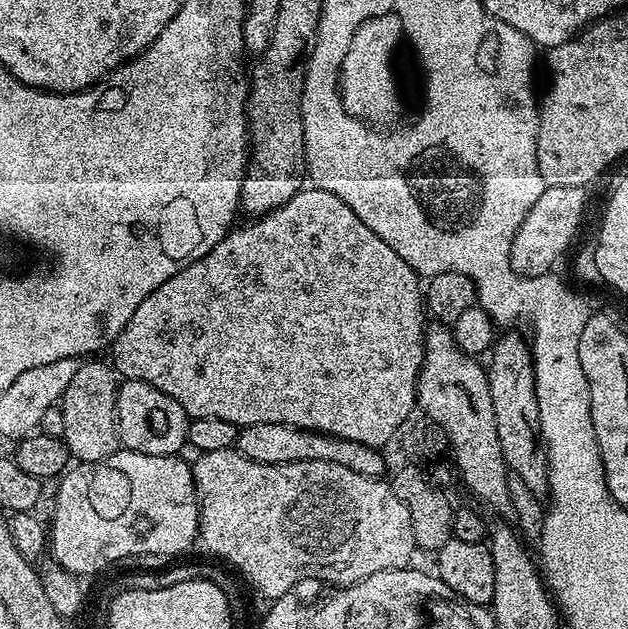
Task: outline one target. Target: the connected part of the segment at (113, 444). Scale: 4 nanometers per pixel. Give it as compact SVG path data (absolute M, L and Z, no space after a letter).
M88 358L77 367L70 386L66 386L64 397L60 400L65 432L62 437L69 453L77 461L93 464L112 456L121 447L120 435L116 429L116 390L118 387L118 373L111 363L100 361L100 358Z

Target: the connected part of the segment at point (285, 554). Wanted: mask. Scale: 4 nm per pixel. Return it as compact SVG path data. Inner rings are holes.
M235 447L202 452L195 458L197 459L196 464L194 460L191 470L192 476L196 479L196 494L200 501L199 543L201 545L204 543L205 550L212 555L209 557L215 558L225 565L233 564L233 566L228 566L235 569L245 581L248 579L268 599L268 602L275 602L280 597L289 595L293 591L292 587L302 583L303 580L325 580L328 584L336 584L332 586L347 586L357 584L360 580L365 580L370 574L381 573L382 570L409 567L413 561L411 558L412 554L416 552L416 547L410 512L406 508L406 504L394 494L391 483L385 479L366 474L354 474L354 470L346 470L346 466L338 466L334 462L326 462L325 460L263 464L246 458L241 452L236 451Z

